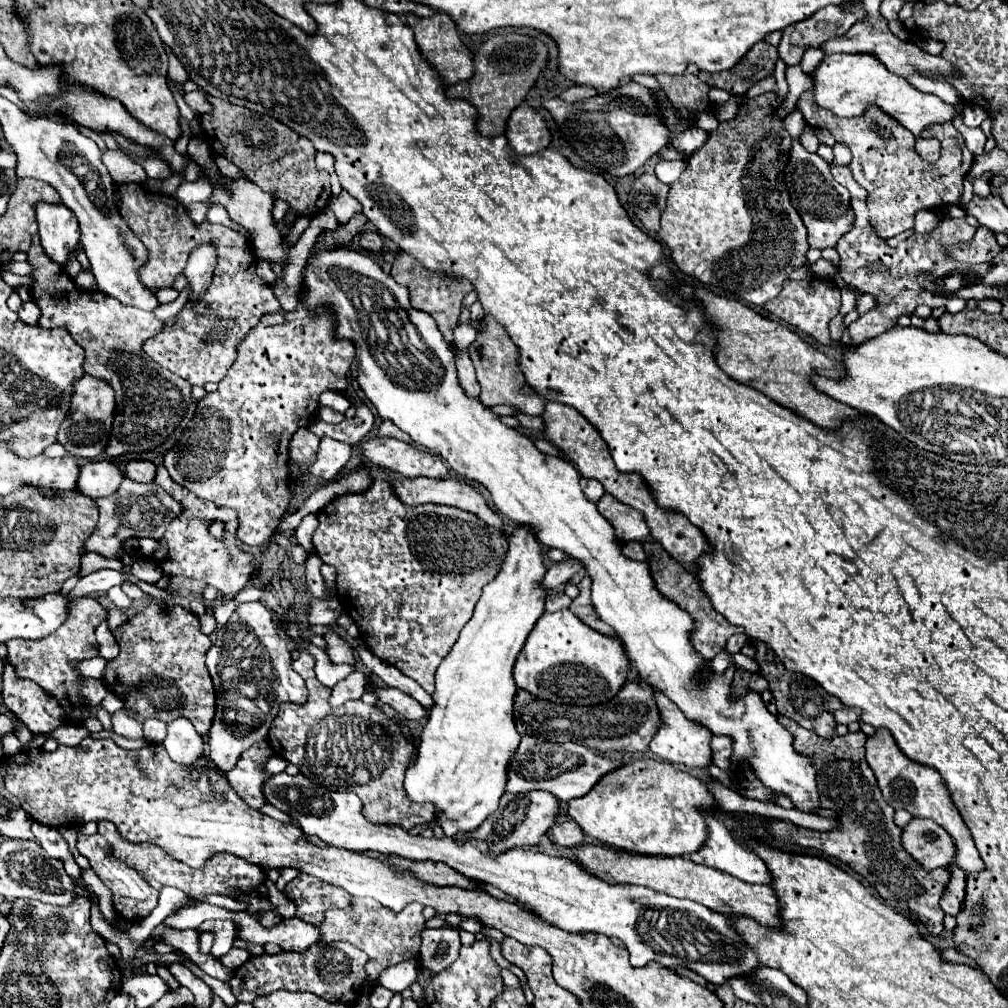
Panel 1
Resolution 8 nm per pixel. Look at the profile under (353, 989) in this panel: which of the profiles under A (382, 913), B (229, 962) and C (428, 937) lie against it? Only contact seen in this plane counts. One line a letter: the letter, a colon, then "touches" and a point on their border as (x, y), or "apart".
A: touches (356, 947)
B: touches (242, 964)
C: apart

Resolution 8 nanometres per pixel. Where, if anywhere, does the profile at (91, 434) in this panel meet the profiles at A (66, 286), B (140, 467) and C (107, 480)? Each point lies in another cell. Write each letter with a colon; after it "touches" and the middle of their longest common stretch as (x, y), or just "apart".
A: touches (115, 405)
B: apart
C: touches (93, 459)

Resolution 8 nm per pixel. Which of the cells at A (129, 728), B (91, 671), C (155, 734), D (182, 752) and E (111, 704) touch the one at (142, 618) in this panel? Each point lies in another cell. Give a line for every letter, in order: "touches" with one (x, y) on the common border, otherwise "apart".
A: touches (133, 714)
B: touches (104, 670)
C: touches (156, 719)
D: touches (190, 721)
E: touches (120, 697)

